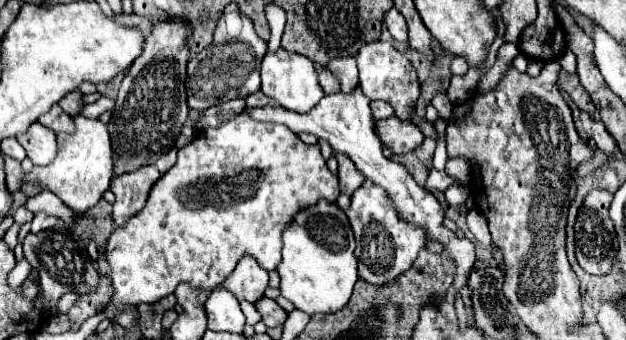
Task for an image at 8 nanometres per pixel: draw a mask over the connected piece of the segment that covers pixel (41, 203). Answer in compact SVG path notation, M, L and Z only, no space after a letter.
M39 193L39 195L35 195L35 197L29 197L27 203L25 203L25 207L27 207L31 213L43 211L43 213L47 213L47 215L55 215L55 217L63 219L65 225L71 225L73 217L75 217L73 211L71 211L67 205L63 205L63 201L59 201L59 197L57 197L55 193Z

